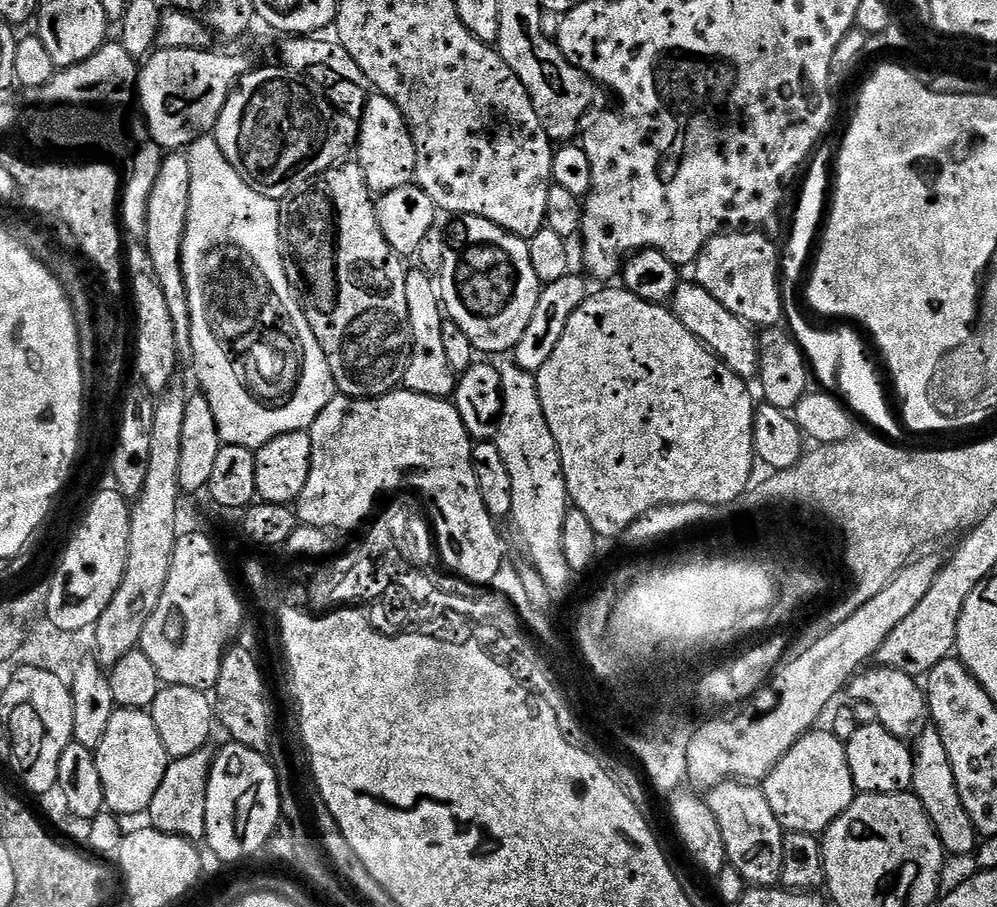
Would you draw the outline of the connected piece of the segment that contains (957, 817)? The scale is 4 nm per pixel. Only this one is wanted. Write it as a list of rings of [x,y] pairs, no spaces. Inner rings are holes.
[[[935,726],[921,727],[915,737],[914,755],[912,757],[912,787],[911,791],[920,799],[928,821],[932,824],[940,841],[944,844],[945,853],[956,856],[971,857],[975,853],[978,843],[978,834],[969,822],[964,812],[958,792],[956,790],[956,779],[950,766],[950,758],[946,754],[946,746],[942,746],[940,731]]]

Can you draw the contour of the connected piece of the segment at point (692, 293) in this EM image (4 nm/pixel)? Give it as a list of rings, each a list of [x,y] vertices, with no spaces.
[[[680,282],[670,299],[670,311],[676,315],[678,322],[682,322],[682,326],[686,326],[686,330],[690,330],[694,338],[702,341],[704,347],[717,360],[721,360],[735,376],[749,378],[748,376],[757,375],[760,349],[753,329],[734,314],[730,314],[730,310],[726,310],[726,306],[722,306],[722,302],[718,302],[718,298],[710,294],[710,290],[695,282]]]

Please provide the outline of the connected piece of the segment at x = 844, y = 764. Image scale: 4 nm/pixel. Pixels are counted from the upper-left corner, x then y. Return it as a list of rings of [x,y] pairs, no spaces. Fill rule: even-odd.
[[[813,730],[807,736],[801,736],[762,780],[762,795],[768,811],[780,819],[780,827],[789,832],[823,833],[833,820],[838,819],[856,799],[858,789],[852,780],[848,766],[848,753],[845,741],[834,738],[831,731]]]

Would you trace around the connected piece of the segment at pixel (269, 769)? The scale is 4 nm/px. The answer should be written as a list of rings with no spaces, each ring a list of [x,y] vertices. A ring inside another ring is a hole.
[[[228,742],[221,752],[215,753],[206,794],[206,818],[208,819],[206,844],[211,850],[218,850],[222,857],[246,856],[253,849],[260,847],[261,841],[264,841],[272,831],[277,814],[276,789],[282,784],[277,779],[277,769],[273,761],[268,761],[268,758],[263,752],[255,752],[235,742]]]

